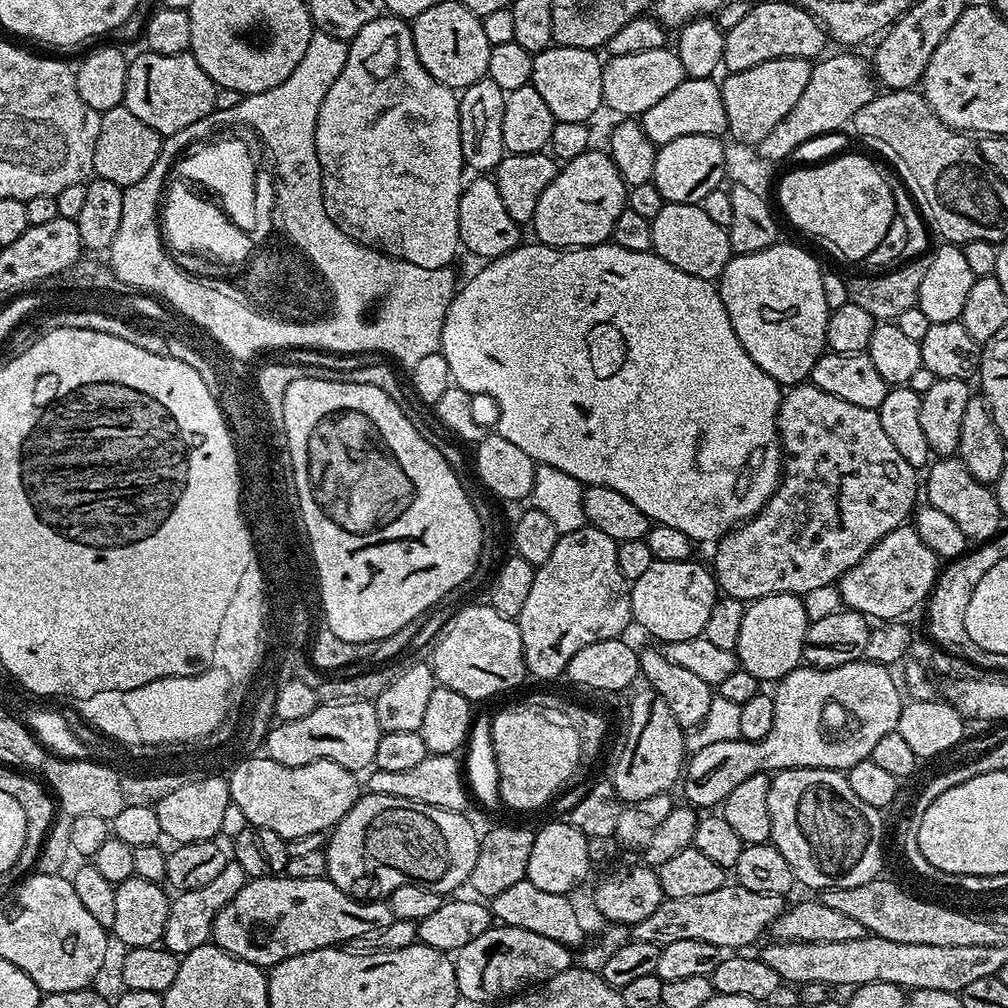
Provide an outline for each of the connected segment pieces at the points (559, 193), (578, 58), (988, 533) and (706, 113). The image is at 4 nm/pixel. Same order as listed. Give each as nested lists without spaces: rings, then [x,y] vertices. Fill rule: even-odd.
[[[589,150],[578,154],[578,158],[567,161],[557,171],[556,177],[542,190],[542,198],[538,198],[538,206],[530,221],[530,228],[536,231],[535,239],[547,248],[589,248],[595,244],[605,243],[614,230],[614,222],[618,222],[618,214],[622,214],[628,203],[628,185],[624,183],[622,174],[618,174],[618,166],[614,166],[607,151]]]
[[[578,46],[553,47],[535,53],[532,58],[532,82],[534,90],[542,94],[546,106],[550,106],[550,114],[555,120],[562,122],[588,122],[596,111],[601,111],[602,74],[605,61],[599,60],[597,53],[591,48]]]
[[[940,458],[935,462],[936,465],[933,463],[927,469],[927,472],[929,471],[927,503],[950,517],[962,530],[962,534],[968,536],[969,541],[991,540],[1002,528],[1000,525],[1002,513],[996,501],[995,491],[989,485],[978,482],[959,458]]]
[[[686,78],[662,102],[650,106],[643,116],[639,117],[640,125],[646,130],[650,142],[657,146],[674,142],[674,138],[686,138],[686,134],[723,137],[728,131],[726,106],[722,102],[720,84],[715,79],[693,80]]]

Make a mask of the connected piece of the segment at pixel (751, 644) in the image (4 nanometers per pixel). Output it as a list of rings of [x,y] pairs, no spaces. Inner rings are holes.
[[[789,592],[770,594],[751,601],[745,607],[742,630],[735,653],[739,667],[745,668],[761,682],[779,682],[790,670],[801,667],[809,619],[803,599]]]

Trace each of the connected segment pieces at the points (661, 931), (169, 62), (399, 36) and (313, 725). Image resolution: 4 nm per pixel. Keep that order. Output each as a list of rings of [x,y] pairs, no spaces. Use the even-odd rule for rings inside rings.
[[[726,882],[718,890],[707,894],[697,894],[691,898],[665,898],[642,922],[631,925],[631,939],[638,942],[654,942],[666,945],[670,942],[700,941],[710,942],[725,950],[744,950],[760,935],[767,933],[786,907],[784,896],[778,894],[758,894],[758,890],[746,890],[746,886]]]
[[[147,50],[141,52],[141,56],[131,57],[128,66],[123,107],[128,108],[130,114],[167,138],[178,134],[178,130],[186,130],[186,126],[194,126],[194,122],[213,112],[218,85],[209,78],[206,70],[202,70],[202,66],[198,66],[191,51],[173,56]]]
[[[385,14],[374,22],[366,22],[362,30],[348,44],[346,66],[342,66],[342,74],[334,78],[334,86],[326,90],[326,98],[322,98],[322,106],[318,110],[318,122],[314,130],[314,146],[320,163],[320,173],[324,179],[324,205],[326,214],[350,237],[359,244],[367,244],[398,260],[405,260],[414,266],[422,266],[426,270],[447,268],[453,262],[456,251],[461,251],[460,231],[458,230],[458,202],[466,183],[466,165],[462,158],[462,142],[458,130],[458,110],[460,101],[453,89],[438,82],[418,62],[418,50],[414,50],[412,29],[407,19]]]
[[[347,700],[344,704],[317,703],[306,718],[294,722],[276,722],[269,727],[262,748],[268,759],[287,768],[306,766],[310,762],[329,760],[338,766],[359,773],[375,765],[378,742],[381,738],[376,706],[370,700]],[[265,748],[265,749],[264,749]]]

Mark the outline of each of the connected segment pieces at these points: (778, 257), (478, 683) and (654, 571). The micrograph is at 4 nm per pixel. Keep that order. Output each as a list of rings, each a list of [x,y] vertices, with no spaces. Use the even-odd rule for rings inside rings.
[[[771,244],[766,250],[751,252],[745,256],[733,255],[728,265],[722,270],[718,281],[722,306],[730,314],[730,326],[742,342],[742,350],[770,378],[777,380],[781,386],[795,386],[805,383],[814,370],[814,362],[826,350],[828,343],[828,313],[826,293],[822,290],[822,265],[804,248],[796,244]]]
[[[481,602],[454,613],[445,622],[444,628],[445,632],[437,638],[430,657],[432,673],[436,676],[439,687],[458,690],[458,694],[462,694],[467,700],[479,702],[479,700],[488,700],[491,696],[500,696],[526,680],[522,634],[519,623],[513,617],[498,614],[498,610],[494,610],[491,604]]]
[[[692,558],[682,562],[653,560],[642,578],[631,581],[632,619],[660,640],[656,642],[668,644],[703,637],[706,618],[710,618],[710,610],[714,610],[718,599],[718,589],[711,571],[694,561]]]

